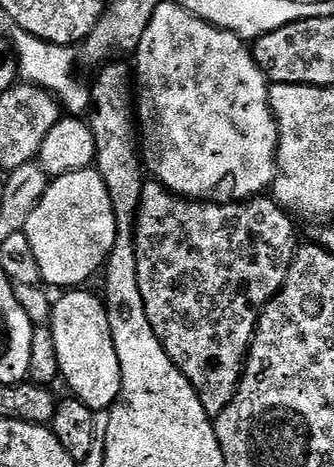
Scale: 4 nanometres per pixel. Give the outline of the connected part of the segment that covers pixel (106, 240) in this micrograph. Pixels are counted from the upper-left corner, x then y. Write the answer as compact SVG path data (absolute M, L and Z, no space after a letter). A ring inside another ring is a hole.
M91 168L55 178L42 195L41 201L34 207L33 213L29 215L23 233L29 237L30 245L34 249L34 258L41 269L41 282L45 286L80 287L85 284L83 281L90 280L95 273L97 276L103 270L116 238L114 207L110 207L110 191L106 191L102 175L97 173L95 168Z

